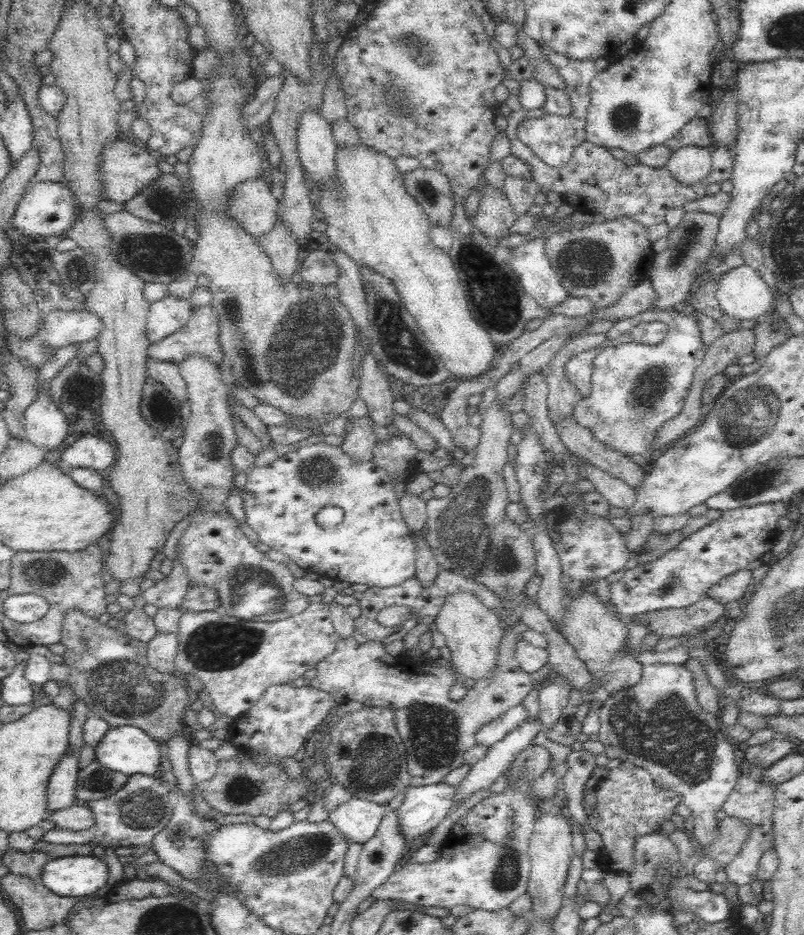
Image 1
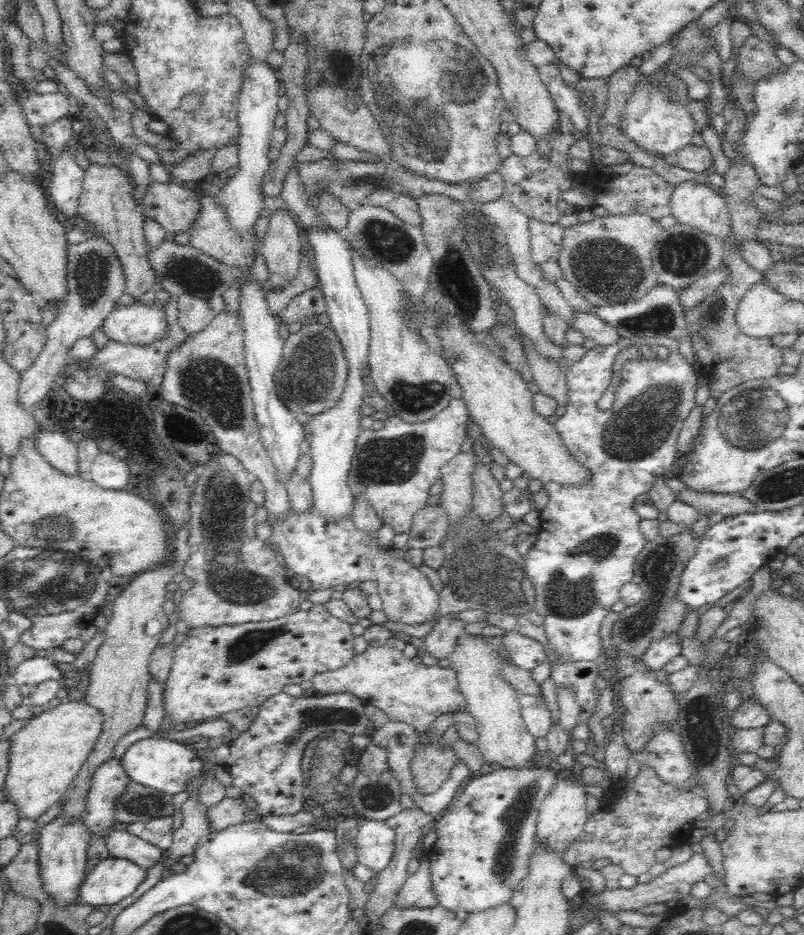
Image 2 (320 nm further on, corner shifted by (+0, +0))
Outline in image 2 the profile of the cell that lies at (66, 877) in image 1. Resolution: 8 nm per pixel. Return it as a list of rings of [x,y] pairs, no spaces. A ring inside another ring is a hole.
[[[107,857],[86,875],[79,898],[84,905],[111,906],[130,895],[142,884],[147,870],[116,857]]]

